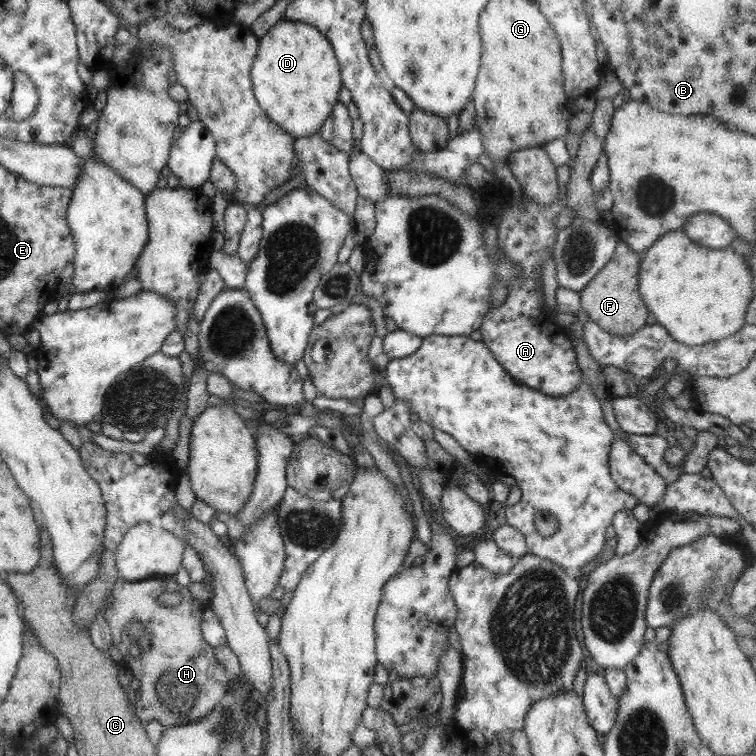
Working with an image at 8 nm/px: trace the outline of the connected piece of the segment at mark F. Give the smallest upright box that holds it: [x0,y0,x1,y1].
[578,241,647,335]

